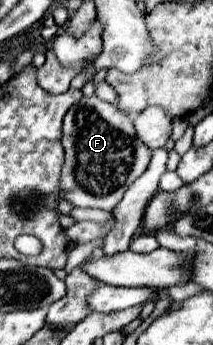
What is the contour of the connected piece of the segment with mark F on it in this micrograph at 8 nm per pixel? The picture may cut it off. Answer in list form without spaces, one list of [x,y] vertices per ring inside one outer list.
[[[82,96],[64,116],[62,122],[62,146],[66,152],[66,162],[62,166],[62,198],[78,208],[102,208],[112,210],[128,190],[128,186],[144,174],[146,170],[146,144],[138,138],[132,118],[118,110],[116,104],[104,102],[98,96]]]

